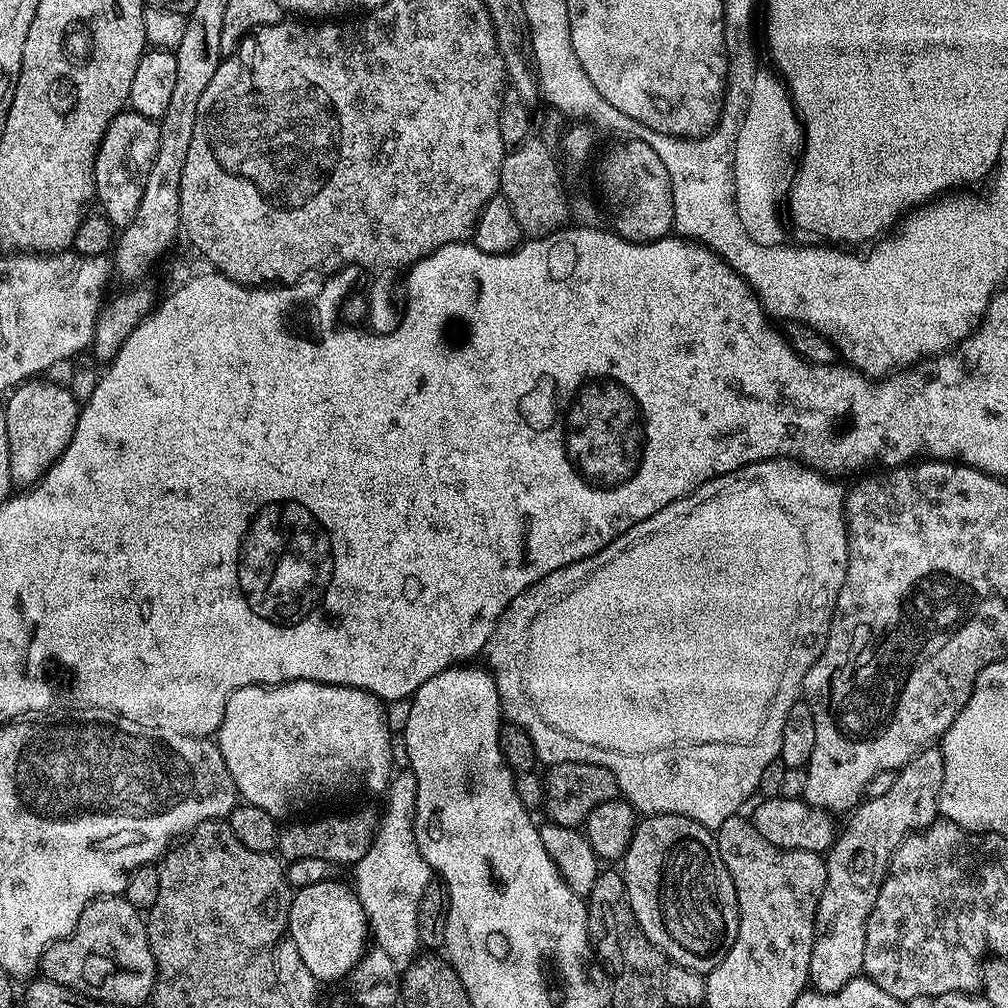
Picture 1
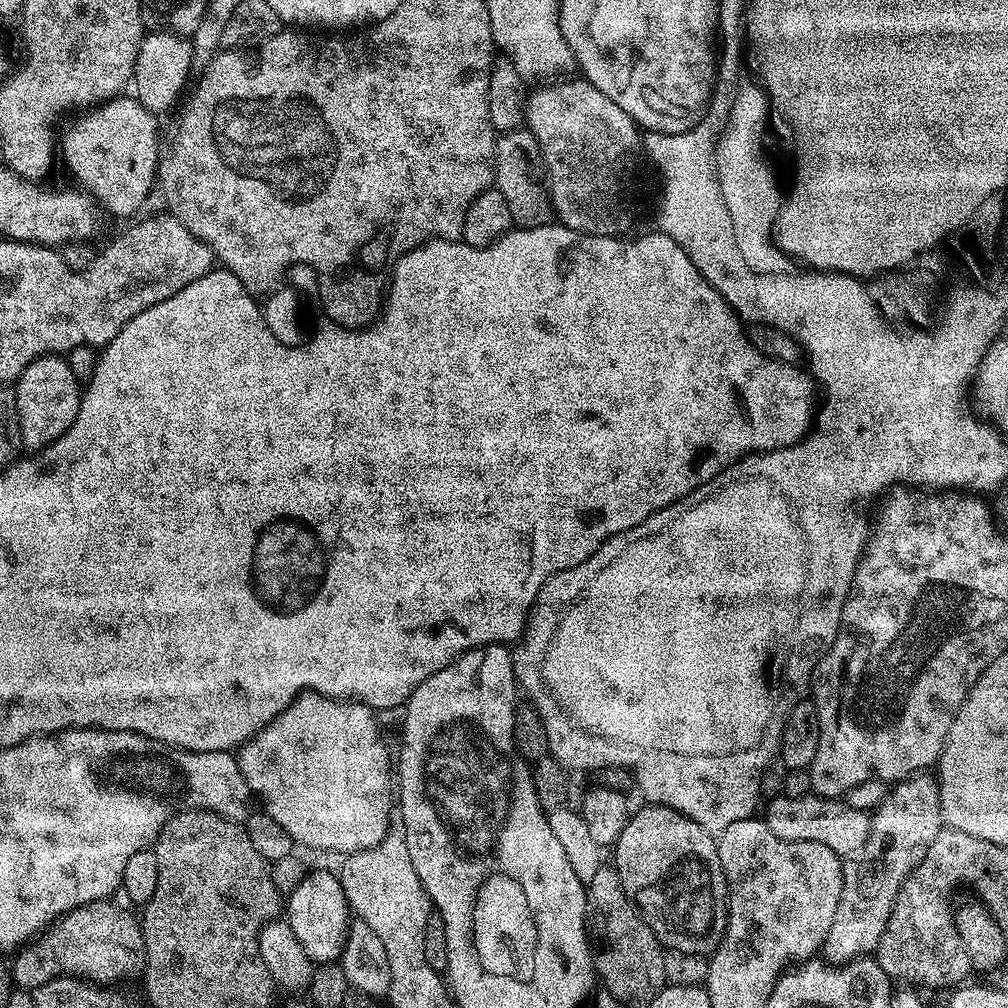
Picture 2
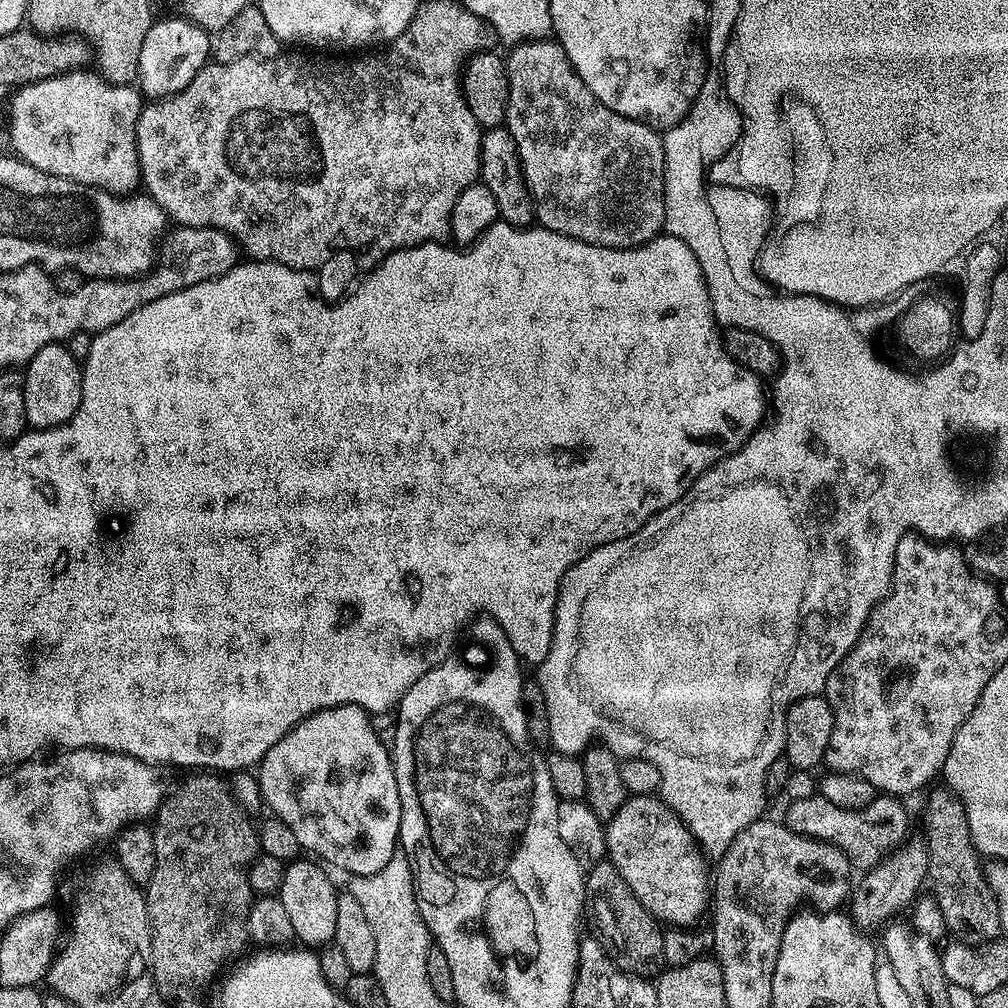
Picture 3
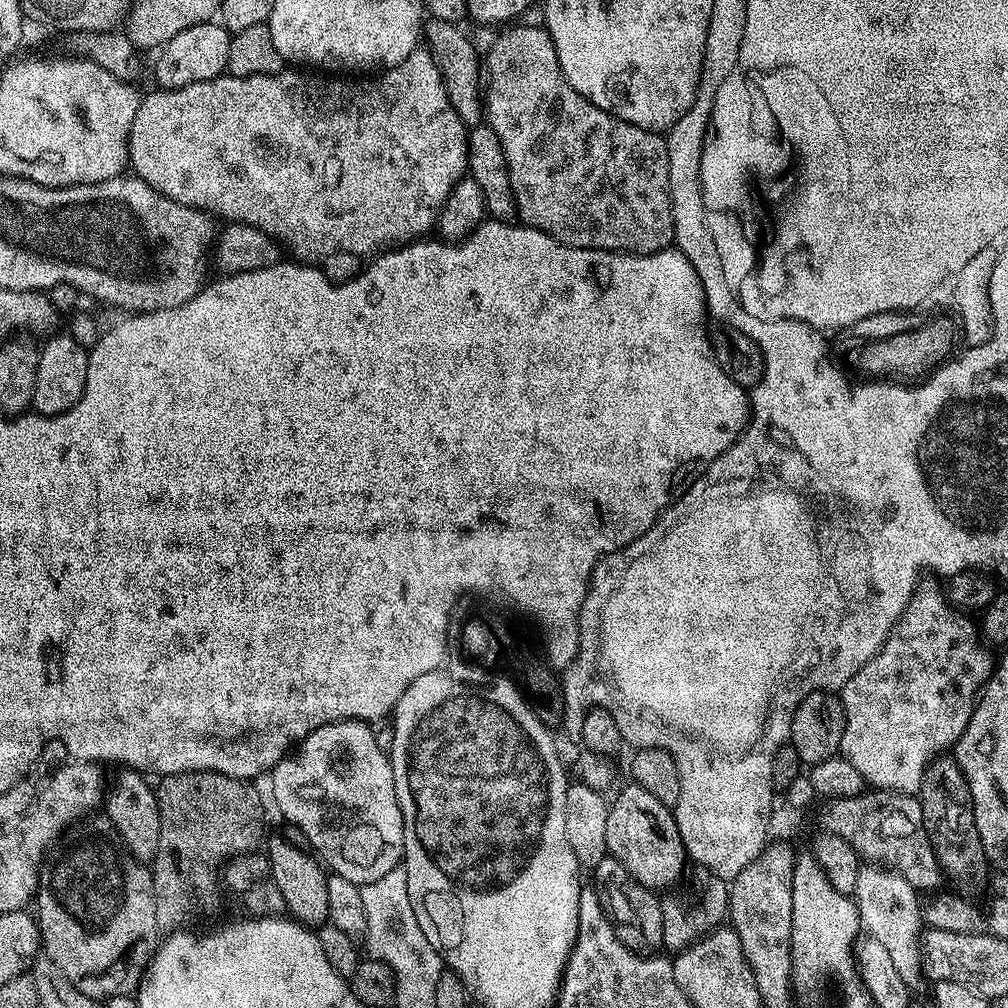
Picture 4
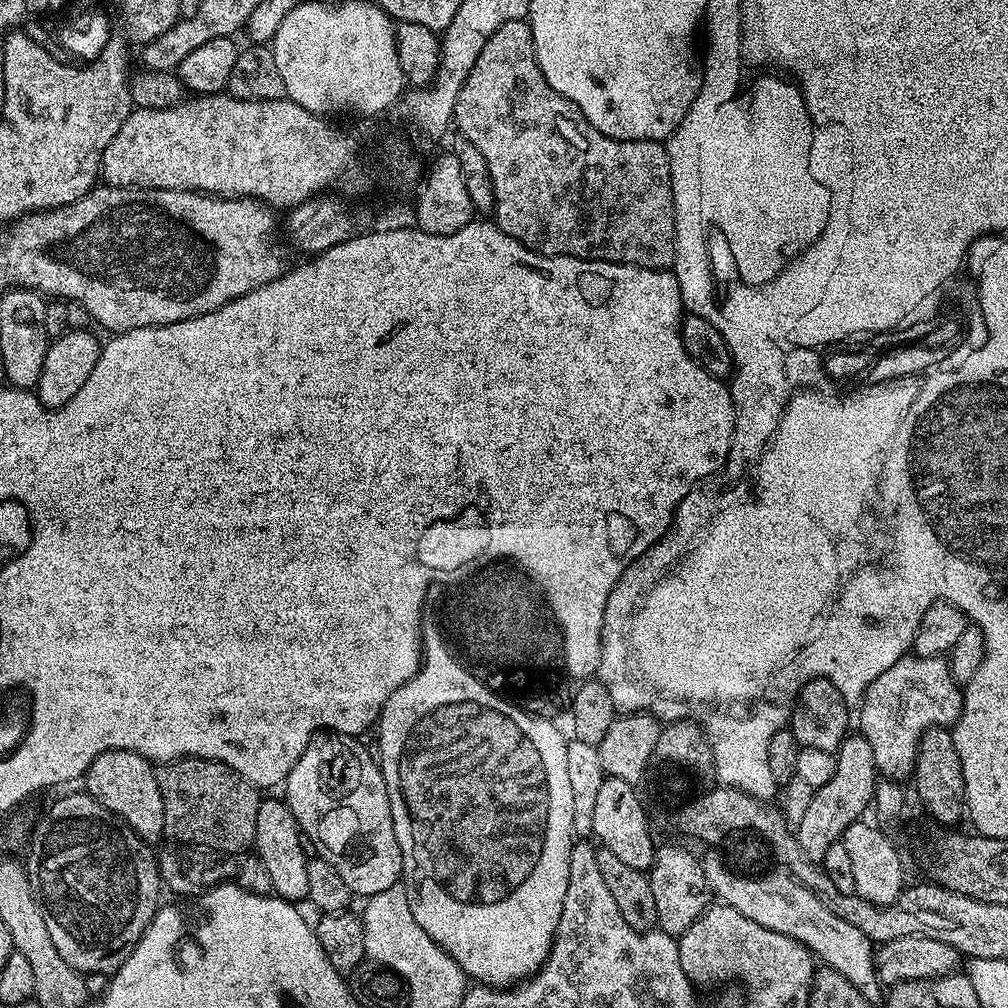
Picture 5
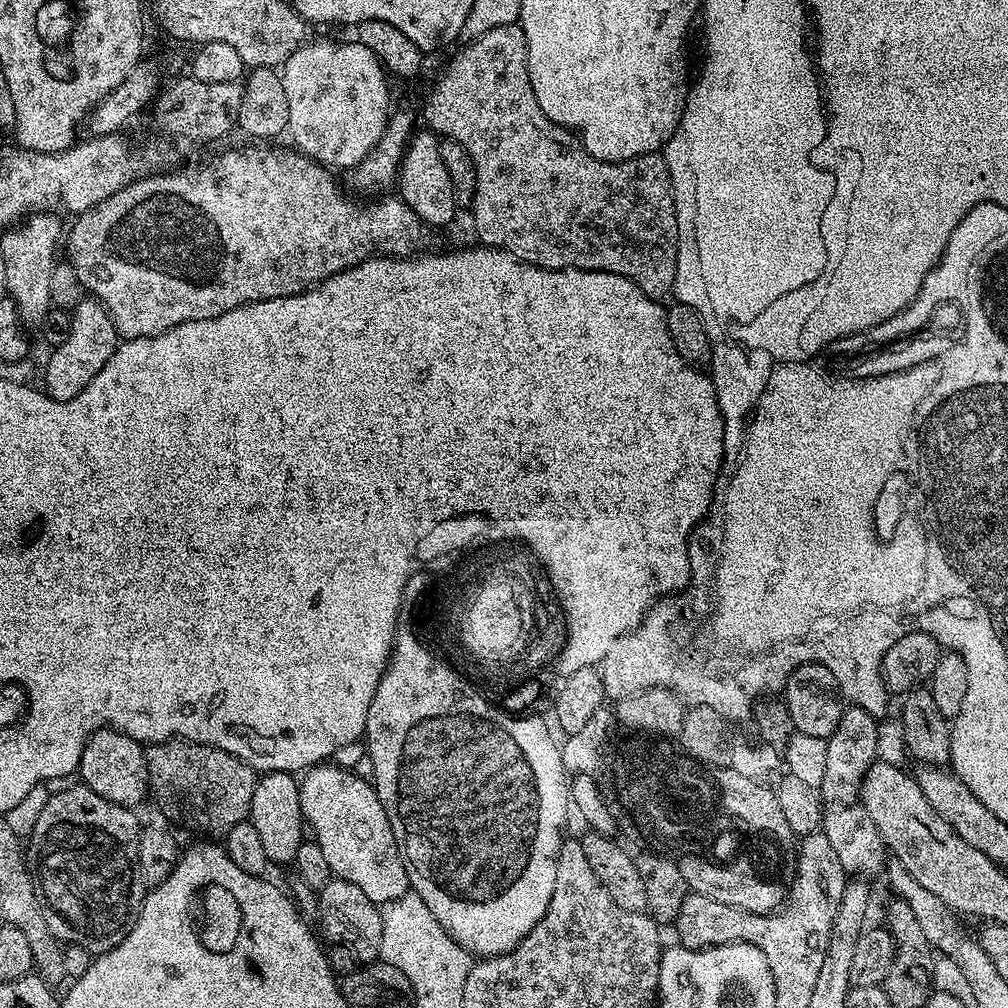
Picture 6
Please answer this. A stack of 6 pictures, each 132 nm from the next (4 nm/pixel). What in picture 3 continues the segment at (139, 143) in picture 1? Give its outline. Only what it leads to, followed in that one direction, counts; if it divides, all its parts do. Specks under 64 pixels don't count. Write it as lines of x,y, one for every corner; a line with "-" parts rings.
92,70
63,72
42,82
15,89
12,100
11,151
30,166
46,174
61,176
116,196
135,193
141,187
140,155
136,145
136,123
140,117
142,96
135,87
112,84

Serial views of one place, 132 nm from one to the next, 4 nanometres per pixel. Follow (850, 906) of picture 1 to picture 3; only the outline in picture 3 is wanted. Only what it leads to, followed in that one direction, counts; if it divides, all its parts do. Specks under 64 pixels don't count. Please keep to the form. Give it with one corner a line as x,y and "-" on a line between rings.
904,842
895,850
888,853
880,863
873,868
867,869
864,876
855,885
854,891
850,896
850,915
860,930
869,930
868,928
879,929
887,925
889,921
900,911
907,909
909,905
917,899
920,887
925,887
926,877
928,875
928,850
923,843
908,844

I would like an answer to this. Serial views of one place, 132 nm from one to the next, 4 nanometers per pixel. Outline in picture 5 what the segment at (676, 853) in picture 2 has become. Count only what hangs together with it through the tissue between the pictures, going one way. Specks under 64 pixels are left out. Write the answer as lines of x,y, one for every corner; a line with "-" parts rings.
613,776
605,778
602,782
602,790
598,790
598,802
594,802
591,835
603,848
610,850
610,854
616,855
621,862
626,862
626,866
634,866
634,870
647,873
656,861
658,844
657,841
652,841
652,832
648,829
650,816
642,800
640,802
636,797
636,791
633,784
622,782
622,778

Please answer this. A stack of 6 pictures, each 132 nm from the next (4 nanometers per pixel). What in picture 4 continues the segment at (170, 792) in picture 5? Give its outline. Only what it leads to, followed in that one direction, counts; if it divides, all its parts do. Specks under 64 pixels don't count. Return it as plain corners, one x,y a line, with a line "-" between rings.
183,772
165,776
155,785
162,838
158,838
158,854
150,861
150,871
154,882
156,922
161,929
187,929
199,916
214,911
220,900
216,884
218,886
224,865
236,856
257,851
265,843
266,804
260,801
256,786
217,772

